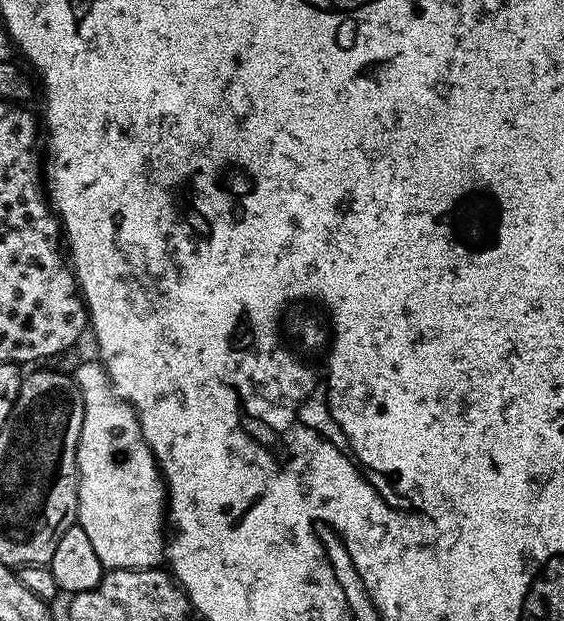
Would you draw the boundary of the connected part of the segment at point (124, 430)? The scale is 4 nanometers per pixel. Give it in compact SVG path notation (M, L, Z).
M100 361L85 362L75 373L85 411L77 445L77 522L87 532L102 567L110 570L152 570L162 565L167 554L167 491L165 480L145 442L137 414L109 383Z

